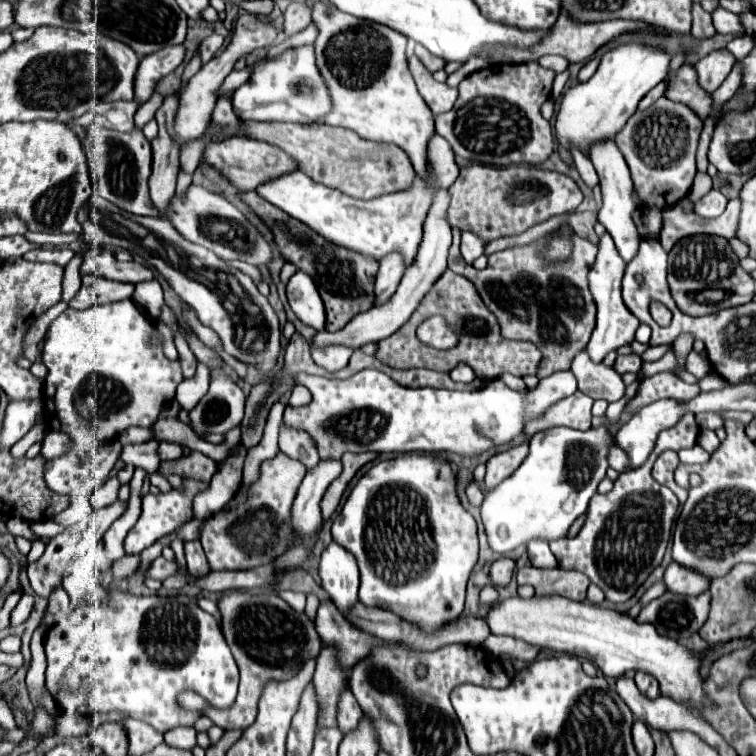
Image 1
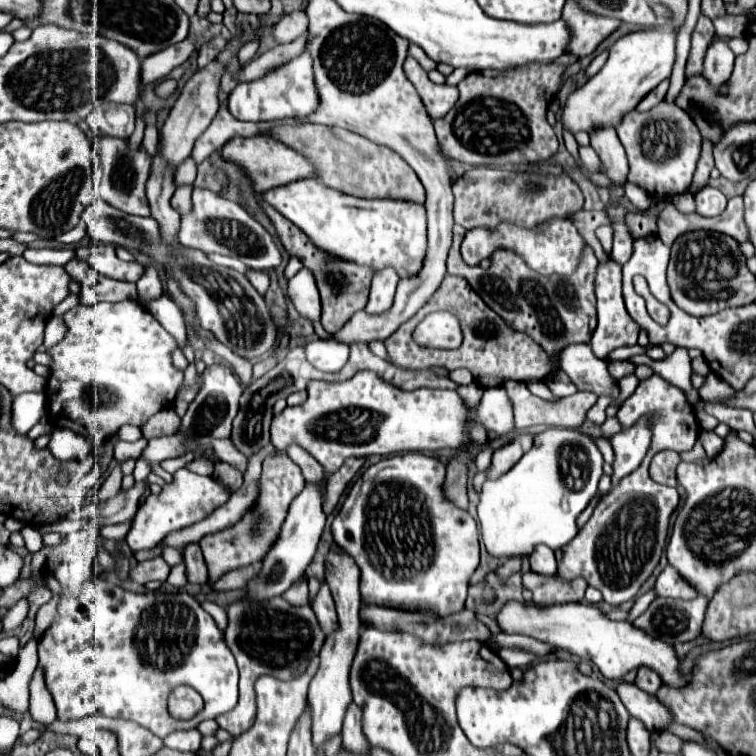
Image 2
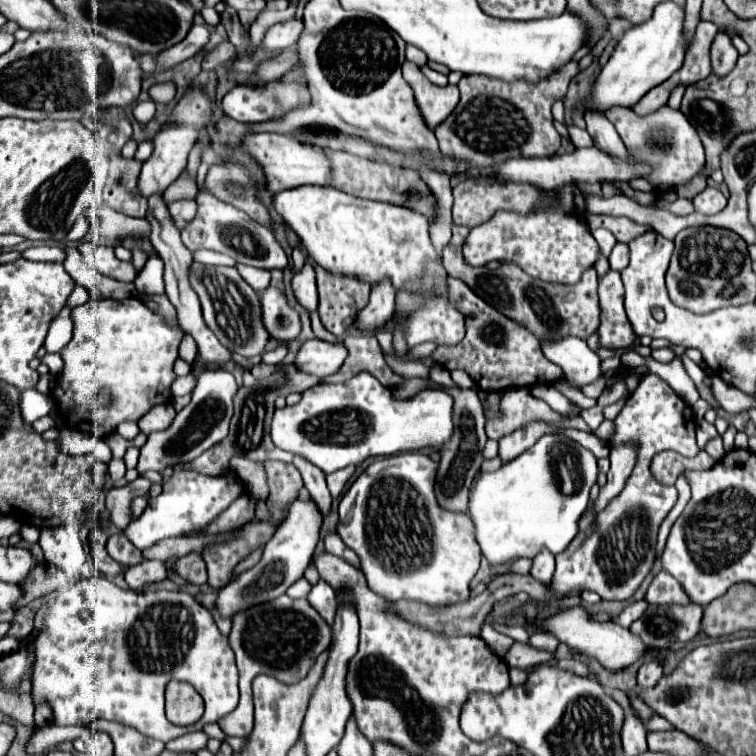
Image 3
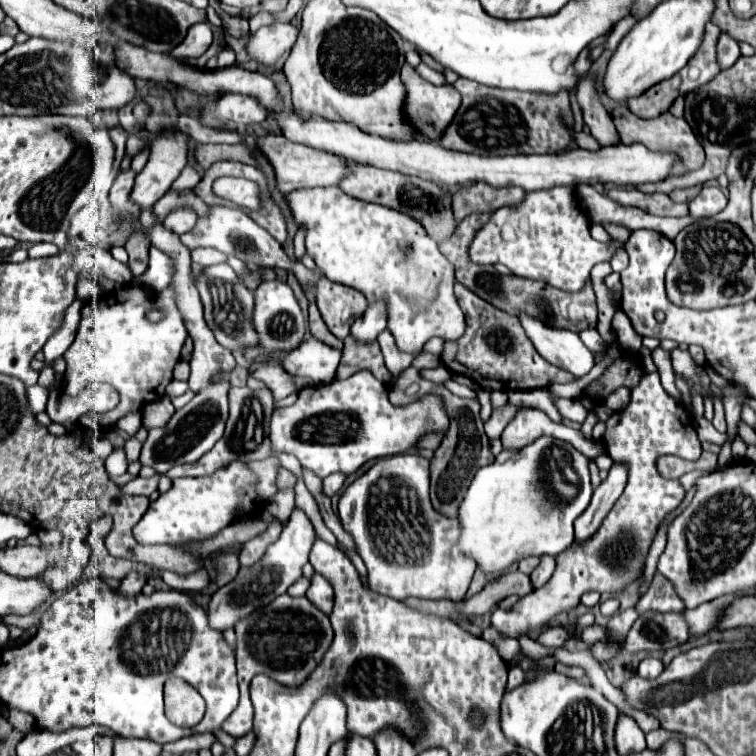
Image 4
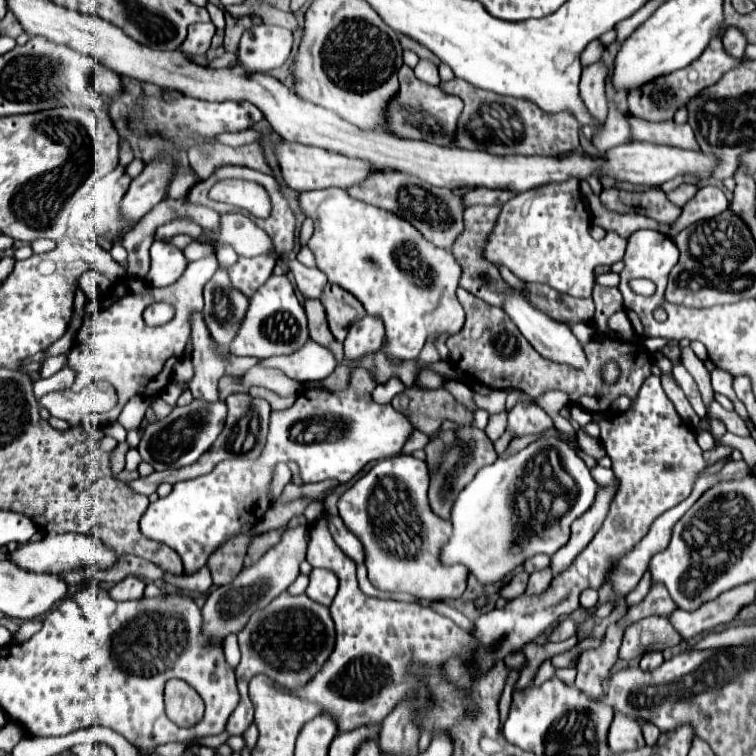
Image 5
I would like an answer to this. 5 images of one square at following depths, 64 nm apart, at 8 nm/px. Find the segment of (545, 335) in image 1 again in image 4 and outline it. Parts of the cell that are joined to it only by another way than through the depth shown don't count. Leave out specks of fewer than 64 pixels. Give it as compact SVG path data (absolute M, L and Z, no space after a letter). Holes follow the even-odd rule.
M474 212L468 218L464 218L456 232L452 234L450 240L446 240L444 244L440 244L442 254L456 266L456 280L460 284L464 284L468 290L472 290L476 296L484 298L486 302L490 302L492 306L510 312L510 314L518 314L520 310L540 318L544 324L550 324L552 328L568 328L572 332L580 332L586 328L596 328L596 298L592 292L590 282L586 284L584 290L570 294L558 288L552 288L550 284L544 282L536 282L536 280L528 280L528 278L520 278L520 276L502 276L494 270L494 266L478 266L470 260L468 256L468 248L472 244L472 236L476 236L476 231L487 223L492 212Z

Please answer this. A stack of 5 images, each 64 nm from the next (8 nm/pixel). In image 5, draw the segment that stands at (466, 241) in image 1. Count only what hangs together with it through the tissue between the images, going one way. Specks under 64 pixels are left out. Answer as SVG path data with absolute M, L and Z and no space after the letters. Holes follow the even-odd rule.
M572 178L566 182L544 184L526 192L516 192L504 204L504 210L498 216L498 224L486 244L486 258L494 264L504 264L512 274L522 278L524 282L548 284L558 292L564 292L574 298L590 298L594 288L594 270L598 266L612 266L624 256L626 240L608 234L604 240L594 240L590 236L590 214L584 206L584 198L580 194L580 180Z

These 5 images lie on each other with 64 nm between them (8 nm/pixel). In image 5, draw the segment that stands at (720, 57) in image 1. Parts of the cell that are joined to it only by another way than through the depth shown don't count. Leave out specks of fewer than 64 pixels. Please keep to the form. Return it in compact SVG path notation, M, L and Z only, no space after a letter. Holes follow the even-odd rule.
M728 26L722 34L722 42L724 42L724 48L732 54L732 56L744 56L744 50L748 46L748 40L744 36L744 32L740 32L738 28L734 26Z

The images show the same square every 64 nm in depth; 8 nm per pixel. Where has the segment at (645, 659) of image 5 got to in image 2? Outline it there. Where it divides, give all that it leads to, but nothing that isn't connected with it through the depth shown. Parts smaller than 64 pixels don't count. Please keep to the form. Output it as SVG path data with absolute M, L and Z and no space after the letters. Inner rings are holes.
M640 668L638 676L636 676L636 686L642 688L648 694L654 694L660 688L662 680L656 672L652 672L652 668Z

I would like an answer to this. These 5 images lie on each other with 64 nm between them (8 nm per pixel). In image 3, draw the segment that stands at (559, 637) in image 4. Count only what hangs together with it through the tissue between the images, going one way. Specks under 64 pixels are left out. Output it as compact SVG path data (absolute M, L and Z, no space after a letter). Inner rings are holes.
M536 632L536 634L530 634L530 646L538 648L538 650L548 650L548 652L554 652L558 648L558 640L554 636L550 636L548 632Z

